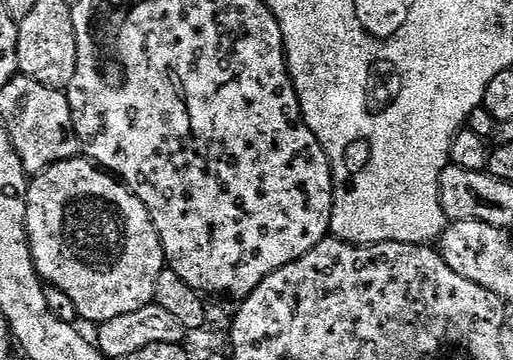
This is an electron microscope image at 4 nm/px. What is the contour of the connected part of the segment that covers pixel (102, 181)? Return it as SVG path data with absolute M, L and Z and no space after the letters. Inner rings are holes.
M76 155L40 169L28 181L24 197L29 248L34 254L40 253L41 224L47 223L49 219L61 224L61 240L65 245L53 248L45 257L40 257L39 264L44 269L44 279L50 285L53 283L59 291L65 292L66 298L77 307L83 319L104 322L134 312L153 300L155 282L167 267L167 251L161 245L161 236L153 225L154 217L149 209L116 175L102 170L92 160Z

